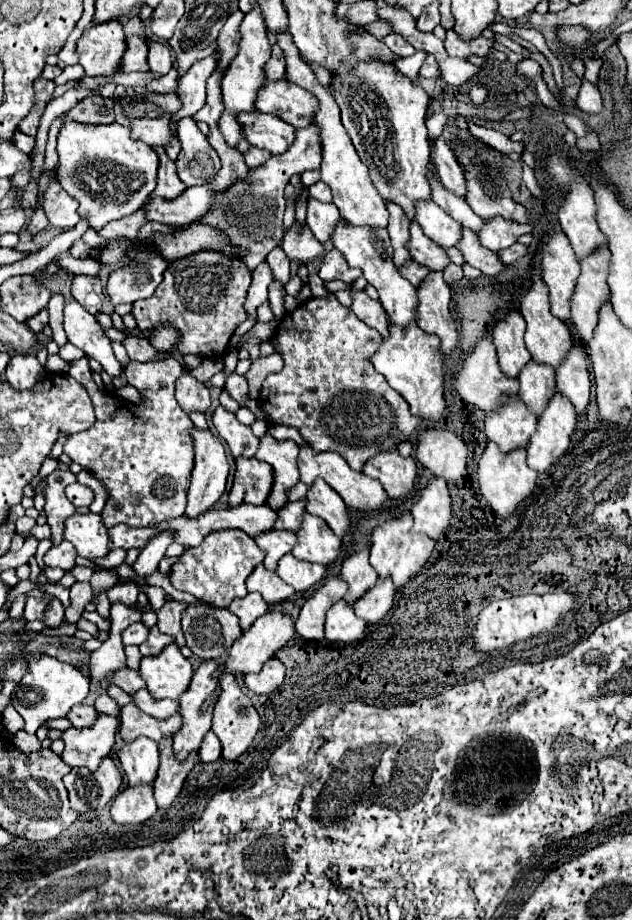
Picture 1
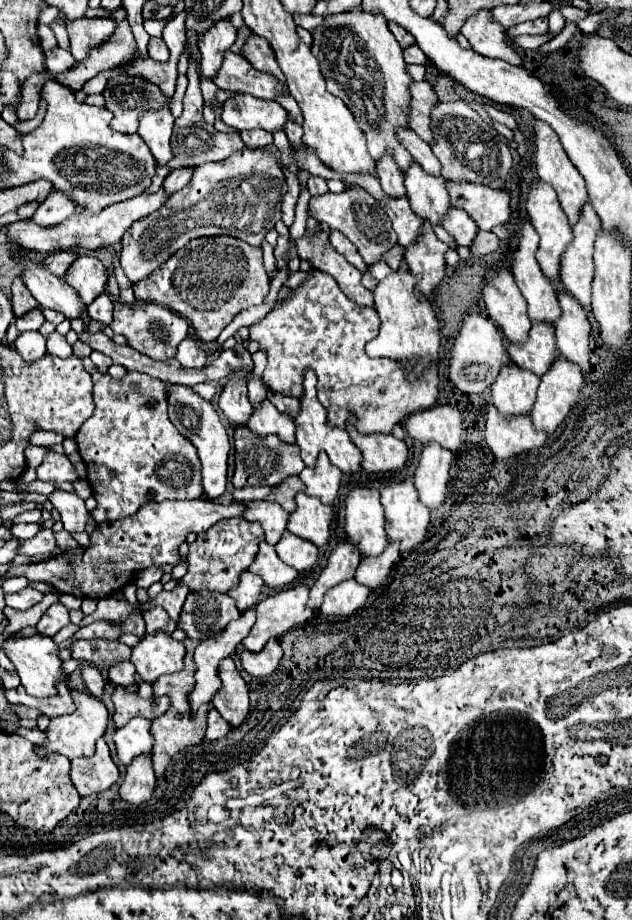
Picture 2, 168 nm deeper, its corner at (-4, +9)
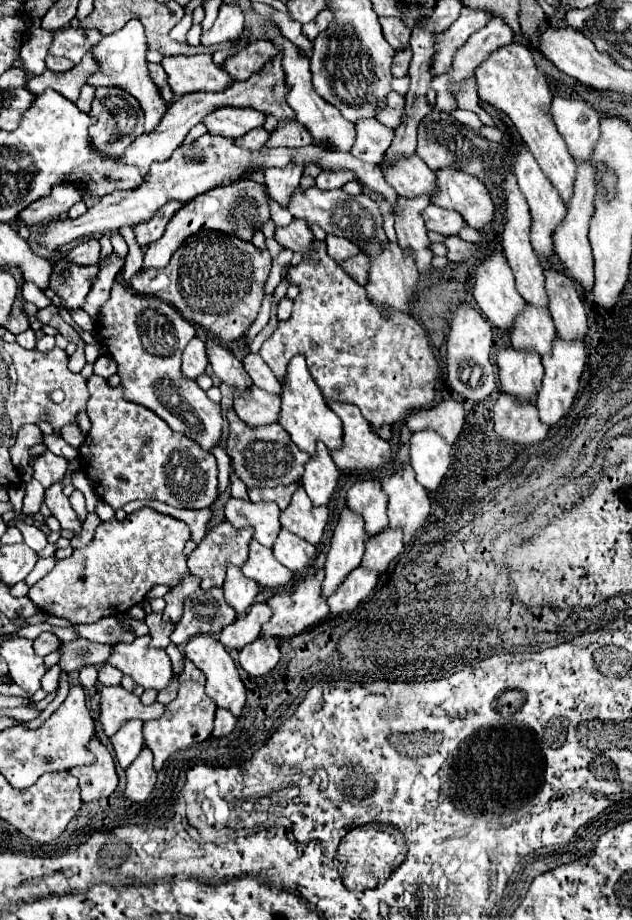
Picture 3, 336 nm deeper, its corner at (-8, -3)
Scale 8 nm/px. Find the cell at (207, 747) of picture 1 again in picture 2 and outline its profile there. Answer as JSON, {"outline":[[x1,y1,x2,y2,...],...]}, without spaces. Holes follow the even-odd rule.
{"outline":[[211,709,209,715,207,715,207,741,217,741,217,739,223,739,227,737,227,733,231,731,231,725,227,725,227,721,221,719,221,715]]}

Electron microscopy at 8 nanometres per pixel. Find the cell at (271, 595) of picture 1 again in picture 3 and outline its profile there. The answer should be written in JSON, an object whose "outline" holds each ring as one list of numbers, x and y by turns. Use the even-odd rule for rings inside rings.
{"outline":[[257,541,249,543,249,559,241,567,241,573,257,581,261,587,271,587,271,589,285,587,293,579,293,573,273,557,271,549,263,547]]}

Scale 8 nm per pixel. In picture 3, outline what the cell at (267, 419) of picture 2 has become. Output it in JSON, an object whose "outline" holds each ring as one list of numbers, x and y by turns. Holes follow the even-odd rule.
{"outline":[[255,385,245,391,235,391,235,411,251,427,267,425,277,421,279,415,279,395,267,393]]}

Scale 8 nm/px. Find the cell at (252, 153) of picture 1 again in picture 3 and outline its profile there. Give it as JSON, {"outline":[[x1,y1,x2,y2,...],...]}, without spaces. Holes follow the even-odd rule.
{"outline":[[259,127,259,129,253,129,251,133,235,139,235,145,243,147,243,149,249,149,249,151,257,151,257,149,261,149,265,145,267,137,269,137,269,133,263,127]]}

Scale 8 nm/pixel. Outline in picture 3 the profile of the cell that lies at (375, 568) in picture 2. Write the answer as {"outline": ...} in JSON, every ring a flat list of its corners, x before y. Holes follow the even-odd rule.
{"outline":[[387,527,365,541,365,555,361,565,381,573,389,567,391,559,395,559,403,551,403,531,397,527]]}

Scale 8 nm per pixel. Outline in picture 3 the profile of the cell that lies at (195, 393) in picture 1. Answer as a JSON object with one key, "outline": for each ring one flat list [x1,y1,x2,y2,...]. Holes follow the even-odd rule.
{"outline":[[195,337,183,351,183,375,189,379,197,379,205,367,207,367,207,353,205,353,205,343,203,339]]}

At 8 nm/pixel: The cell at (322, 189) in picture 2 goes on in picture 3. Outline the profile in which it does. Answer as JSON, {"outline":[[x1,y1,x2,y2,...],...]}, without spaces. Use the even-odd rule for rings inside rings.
{"outline":[[339,169,339,171,321,171,315,181,317,181,319,189,337,189,353,179,355,179,355,175,349,169]]}

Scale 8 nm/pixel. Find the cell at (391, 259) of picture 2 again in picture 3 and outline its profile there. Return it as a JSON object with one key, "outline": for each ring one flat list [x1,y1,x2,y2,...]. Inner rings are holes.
{"outline":[[359,253,347,261,341,261,339,267,343,267,343,271,347,275,351,275,355,281,359,281,359,285,365,285,367,281,367,255]]}

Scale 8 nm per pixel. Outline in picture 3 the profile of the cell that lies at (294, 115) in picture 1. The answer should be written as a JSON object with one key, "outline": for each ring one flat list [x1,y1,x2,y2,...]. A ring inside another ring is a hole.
{"outline":[[171,55,161,59,161,67,167,73,167,83,177,97,195,91,223,91,231,77,223,71,221,65,211,61,211,55]]}

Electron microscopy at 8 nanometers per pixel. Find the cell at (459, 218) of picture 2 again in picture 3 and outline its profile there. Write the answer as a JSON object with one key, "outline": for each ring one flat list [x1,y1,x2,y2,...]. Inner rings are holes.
{"outline":[[437,205,425,207,421,215,423,215,425,225,427,225,429,231,437,231,437,233,441,233,445,237,457,235,457,231,461,231,465,227,465,221,463,221,463,217,459,213,437,207]]}

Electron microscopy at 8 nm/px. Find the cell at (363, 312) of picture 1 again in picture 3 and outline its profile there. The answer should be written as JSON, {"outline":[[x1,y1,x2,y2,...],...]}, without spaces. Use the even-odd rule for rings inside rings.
{"outline":[[293,219,287,227,277,227,275,229,275,241,281,243,283,247,289,247,293,251,299,251,303,255,307,255,311,251,313,245,313,233,309,231,305,221]]}

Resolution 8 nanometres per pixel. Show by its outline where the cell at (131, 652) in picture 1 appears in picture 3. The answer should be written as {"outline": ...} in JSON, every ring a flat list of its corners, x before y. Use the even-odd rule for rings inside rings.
{"outline":[[105,617,95,623,89,623,89,625,71,625,71,627,79,637,85,637,85,639,97,641,97,643,115,645,119,641,131,641,131,637,133,637,131,631,119,627,115,617]]}

